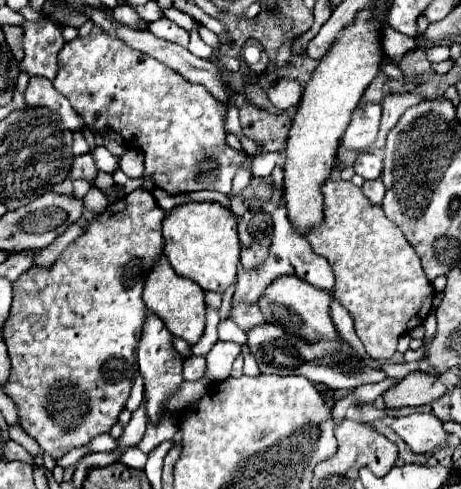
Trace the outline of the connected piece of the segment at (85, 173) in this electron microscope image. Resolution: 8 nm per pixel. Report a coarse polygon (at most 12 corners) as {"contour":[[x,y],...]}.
{"contour":[[88,153],[74,155],[70,177],[92,183],[98,169]]}

